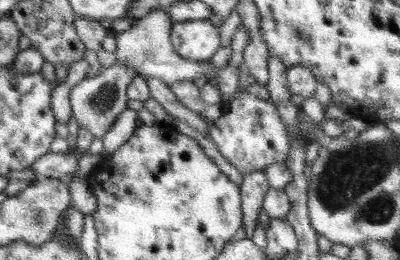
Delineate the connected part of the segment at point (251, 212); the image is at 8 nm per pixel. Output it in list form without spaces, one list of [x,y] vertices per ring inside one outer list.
[[[262,170],[243,174],[243,183],[238,188],[241,197],[242,226],[245,228],[245,238],[251,238],[258,214],[262,208],[263,199],[268,191],[269,183]]]

